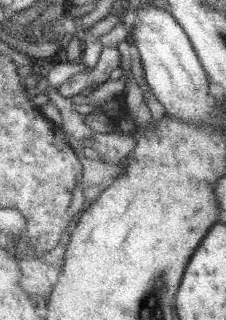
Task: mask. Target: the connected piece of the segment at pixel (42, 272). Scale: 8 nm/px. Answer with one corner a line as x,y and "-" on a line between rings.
39,258
20,259
20,285
25,294
48,297
54,278
49,274
48,266

